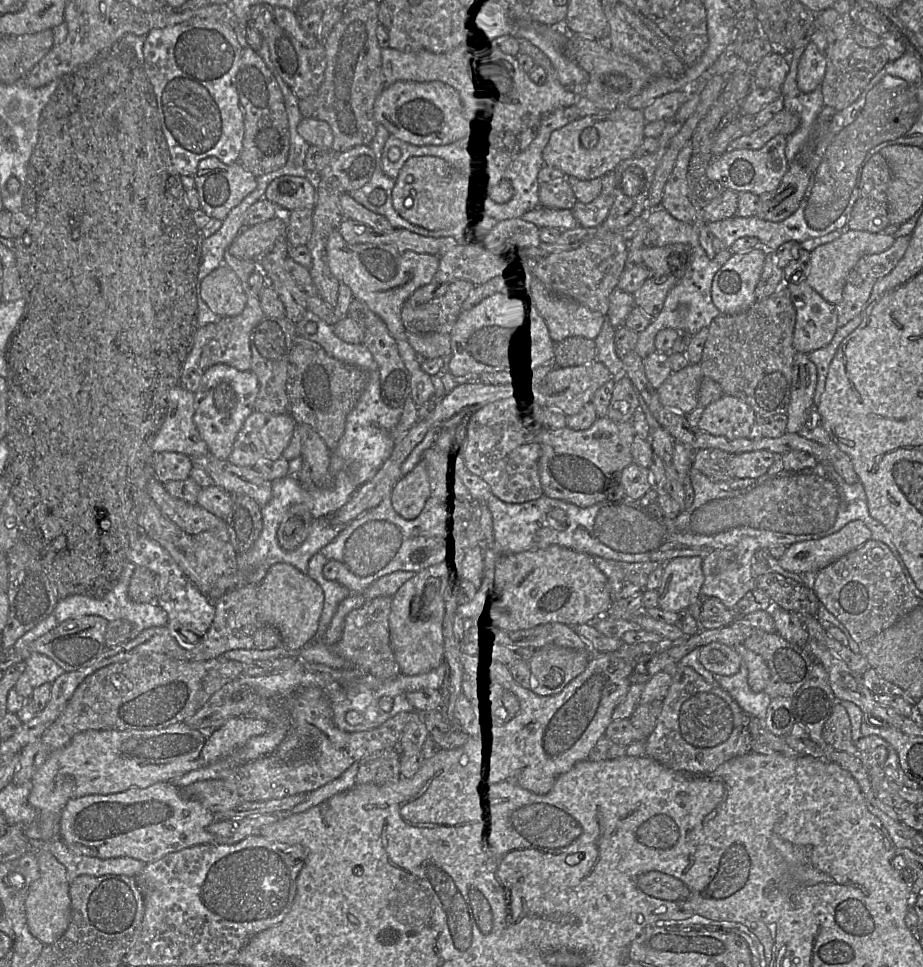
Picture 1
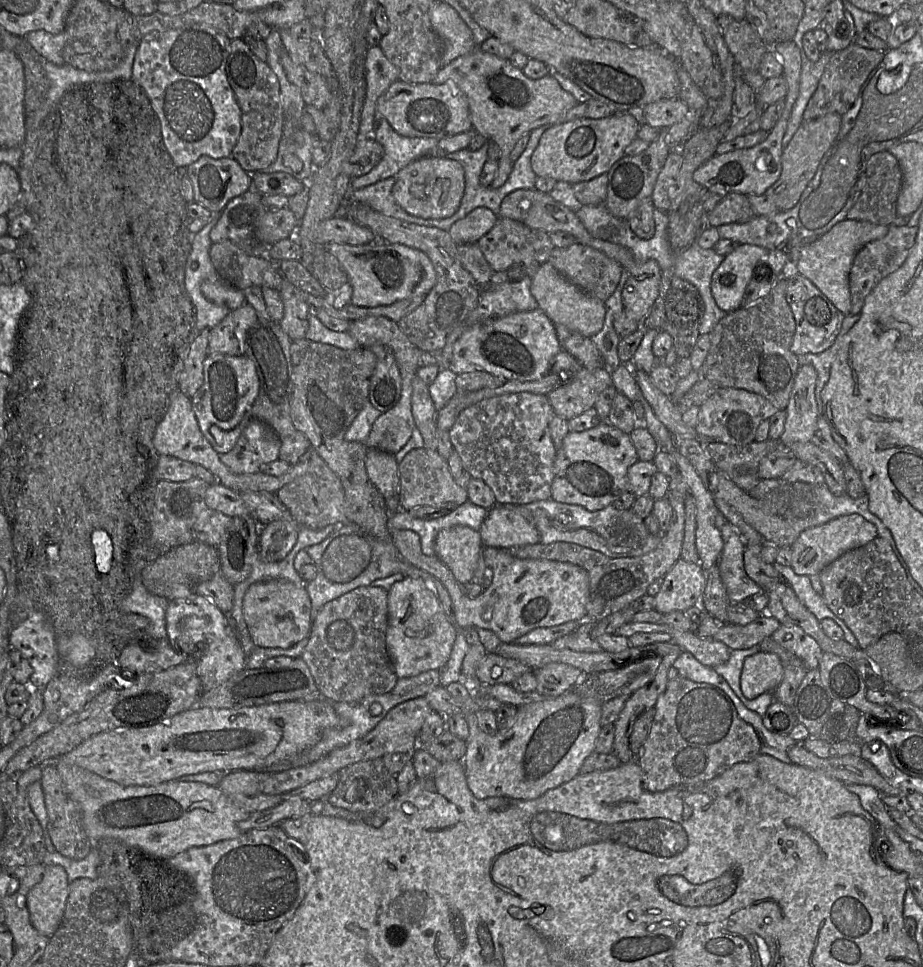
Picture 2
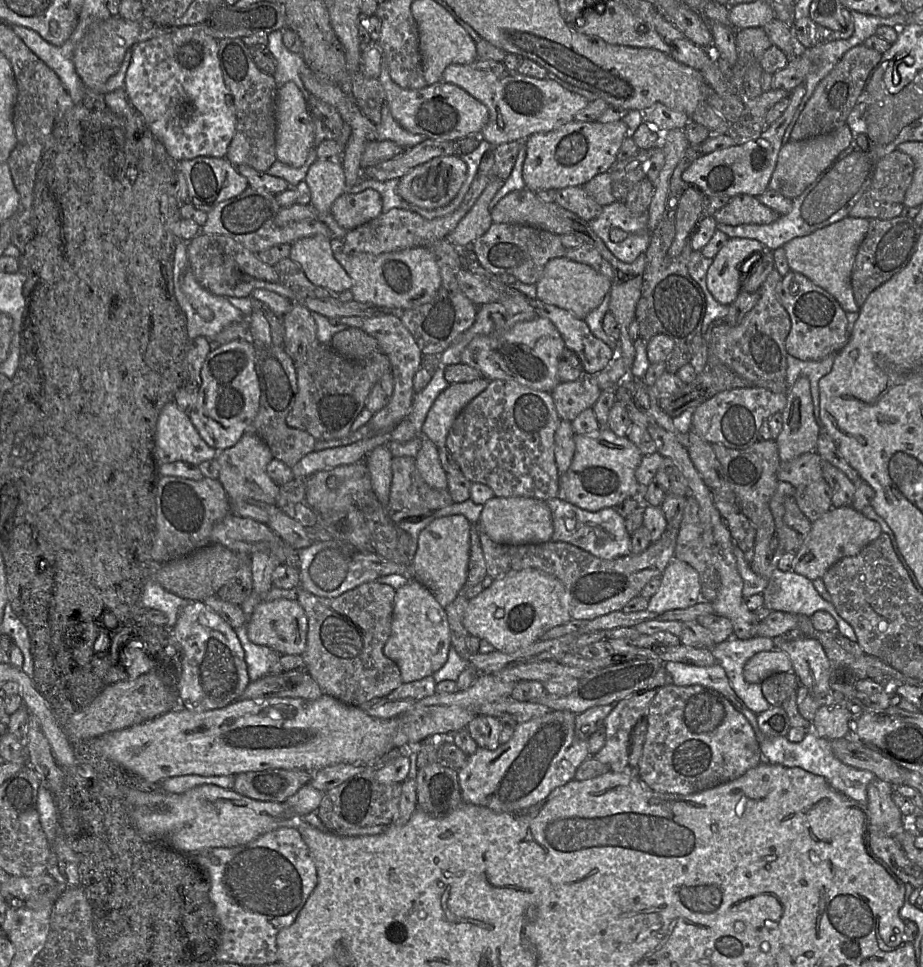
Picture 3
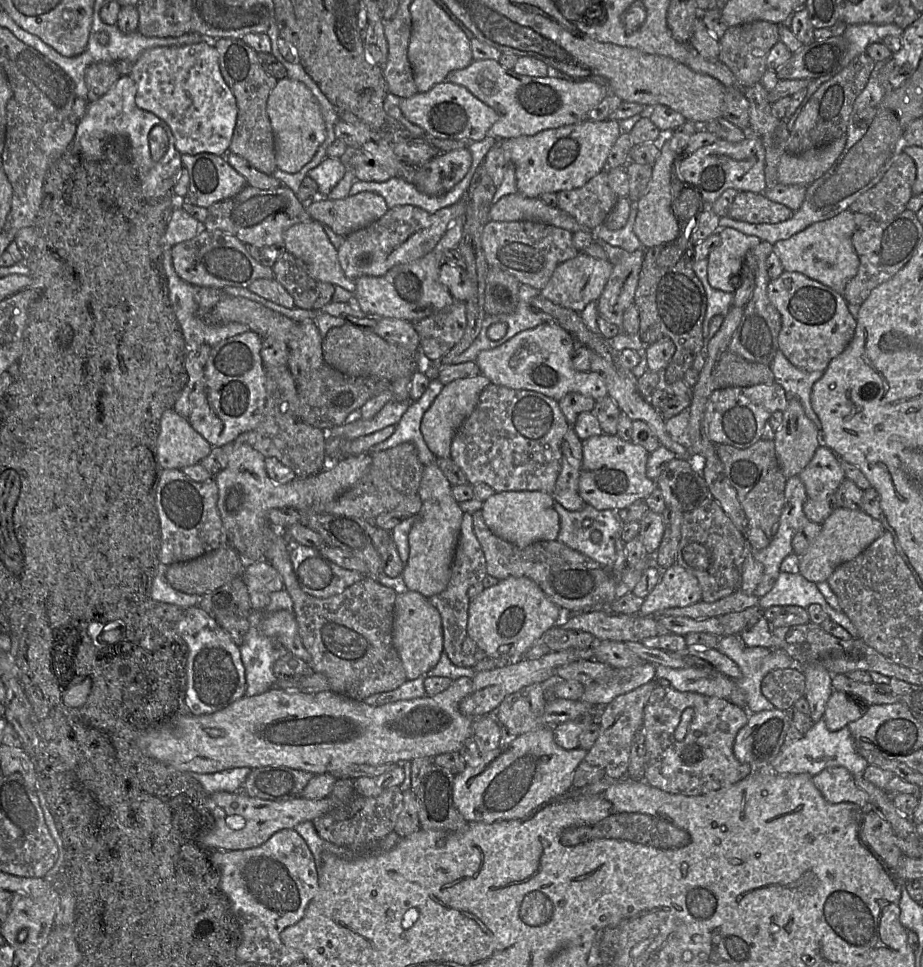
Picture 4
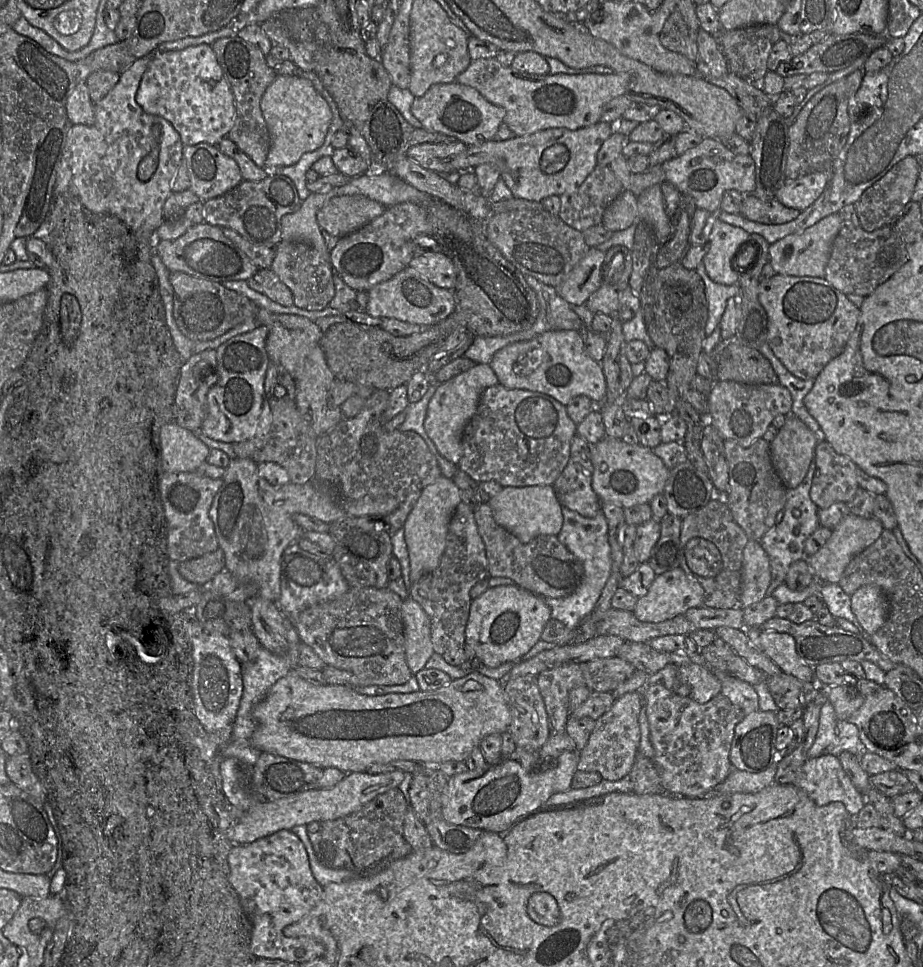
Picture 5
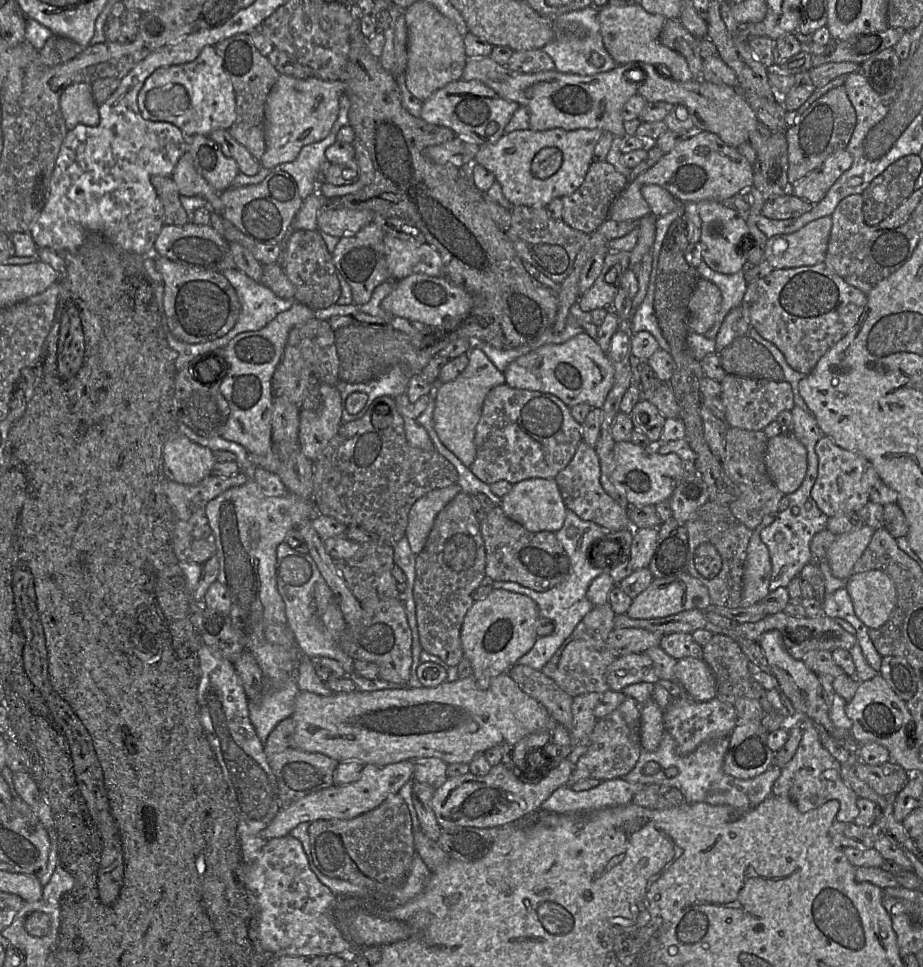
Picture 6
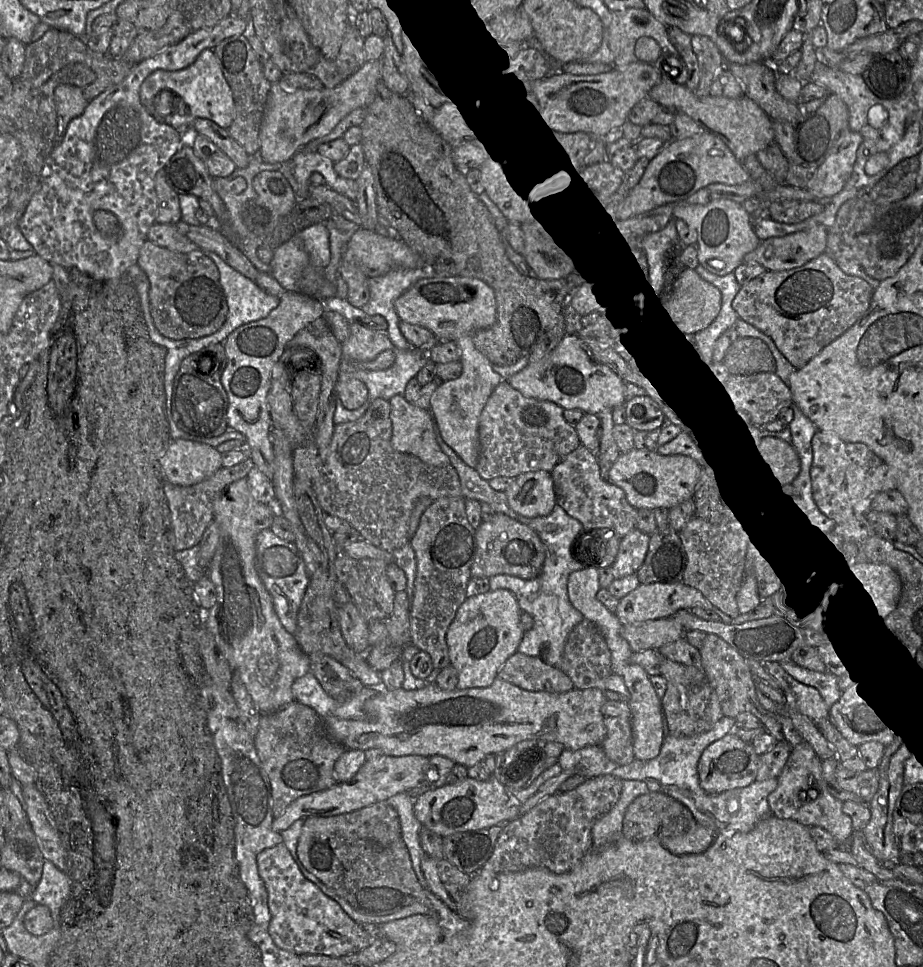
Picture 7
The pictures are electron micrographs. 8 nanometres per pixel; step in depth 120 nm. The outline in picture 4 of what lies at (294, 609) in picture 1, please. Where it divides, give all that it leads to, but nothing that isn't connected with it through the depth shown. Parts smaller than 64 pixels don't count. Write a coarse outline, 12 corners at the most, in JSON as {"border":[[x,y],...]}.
{"border":[[267,613],[261,632],[310,663],[294,613]]}

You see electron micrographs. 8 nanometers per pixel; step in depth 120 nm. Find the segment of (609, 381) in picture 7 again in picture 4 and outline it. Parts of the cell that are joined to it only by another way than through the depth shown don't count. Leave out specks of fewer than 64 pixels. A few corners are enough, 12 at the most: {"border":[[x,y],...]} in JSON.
{"border":[[545,322],[475,362],[495,385],[557,401],[608,395],[598,373],[573,367],[571,333]]}

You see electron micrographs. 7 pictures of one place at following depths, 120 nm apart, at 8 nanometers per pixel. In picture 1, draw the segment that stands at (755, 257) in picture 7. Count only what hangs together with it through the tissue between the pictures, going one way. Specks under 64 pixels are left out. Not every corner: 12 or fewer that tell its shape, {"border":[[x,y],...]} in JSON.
{"border":[[848,229],[811,251],[806,281],[834,306],[864,256],[893,235]]}

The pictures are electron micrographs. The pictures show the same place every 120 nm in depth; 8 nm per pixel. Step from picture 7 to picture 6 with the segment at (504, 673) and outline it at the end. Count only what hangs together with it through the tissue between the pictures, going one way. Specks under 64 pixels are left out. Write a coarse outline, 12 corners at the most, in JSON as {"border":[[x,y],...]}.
{"border":[[518,663],[507,674],[572,730],[573,697],[541,670]]}

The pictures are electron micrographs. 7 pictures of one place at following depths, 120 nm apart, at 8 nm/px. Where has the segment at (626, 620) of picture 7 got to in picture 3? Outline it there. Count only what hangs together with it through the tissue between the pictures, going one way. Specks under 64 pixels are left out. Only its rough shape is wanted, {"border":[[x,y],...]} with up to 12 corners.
{"border":[[673,559],[646,610],[688,608],[701,599],[698,572]]}

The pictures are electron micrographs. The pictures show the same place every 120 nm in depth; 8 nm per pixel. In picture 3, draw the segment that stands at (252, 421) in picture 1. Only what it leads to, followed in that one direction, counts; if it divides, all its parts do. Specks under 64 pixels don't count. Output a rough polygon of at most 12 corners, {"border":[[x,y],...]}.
{"border":[[247,432],[218,452],[218,480],[230,502],[276,504],[265,441]]}

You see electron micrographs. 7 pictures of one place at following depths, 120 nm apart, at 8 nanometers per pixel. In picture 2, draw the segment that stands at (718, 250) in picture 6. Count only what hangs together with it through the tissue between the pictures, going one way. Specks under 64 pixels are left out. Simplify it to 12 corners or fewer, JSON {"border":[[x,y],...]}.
{"border":[[740,244],[711,280],[719,308],[743,305],[745,290],[766,262],[761,246]]}

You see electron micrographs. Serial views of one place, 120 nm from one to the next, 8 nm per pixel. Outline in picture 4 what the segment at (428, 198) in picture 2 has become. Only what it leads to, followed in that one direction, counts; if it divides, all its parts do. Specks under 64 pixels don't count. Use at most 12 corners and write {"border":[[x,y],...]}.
{"border":[[467,147],[440,153],[416,167],[413,184],[440,196],[467,174]]}

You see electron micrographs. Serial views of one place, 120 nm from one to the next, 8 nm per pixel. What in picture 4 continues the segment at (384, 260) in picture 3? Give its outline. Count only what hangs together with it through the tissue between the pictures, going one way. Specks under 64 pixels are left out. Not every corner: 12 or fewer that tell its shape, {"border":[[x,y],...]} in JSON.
{"border":[[465,216],[433,250],[355,279],[366,316],[416,321],[455,299],[439,281]]}

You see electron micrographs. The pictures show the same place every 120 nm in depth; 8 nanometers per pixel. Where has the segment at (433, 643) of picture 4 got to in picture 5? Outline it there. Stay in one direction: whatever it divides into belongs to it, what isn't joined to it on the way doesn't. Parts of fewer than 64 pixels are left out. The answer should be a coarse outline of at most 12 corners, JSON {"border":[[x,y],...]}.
{"border":[[403,600],[405,656],[413,675],[434,654],[431,621]]}

